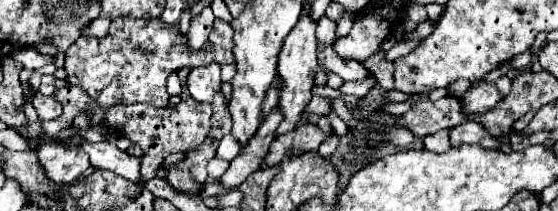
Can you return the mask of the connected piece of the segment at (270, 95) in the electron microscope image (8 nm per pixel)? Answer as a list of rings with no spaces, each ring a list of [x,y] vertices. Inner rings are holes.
[[[276,81],[270,89],[268,89],[268,93],[266,93],[266,99],[264,99],[264,105],[262,105],[262,113],[264,113],[264,117],[270,113],[270,109],[278,103],[278,95],[280,95],[280,81]]]

